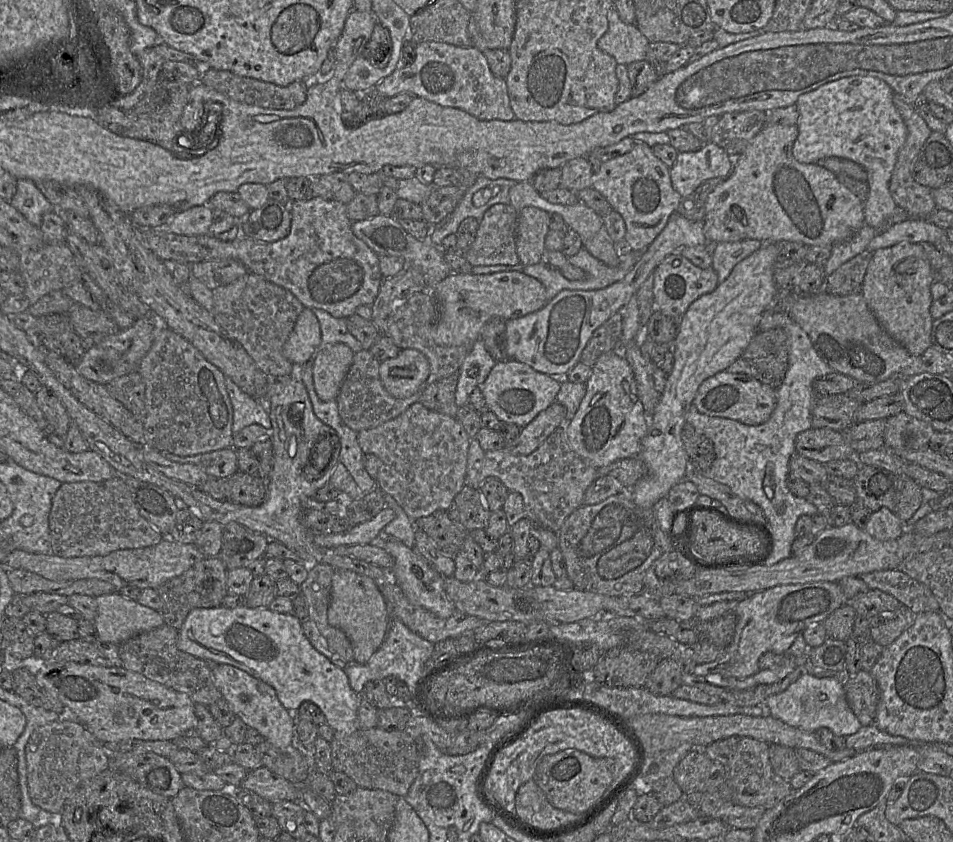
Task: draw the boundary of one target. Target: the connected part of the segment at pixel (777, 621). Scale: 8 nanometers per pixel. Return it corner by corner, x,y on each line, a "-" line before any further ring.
811,582
805,584
790,584
776,586
764,591
754,592
734,608
737,622
734,636
724,653
713,662
696,664
692,673
696,676
721,675
737,679
748,678
758,671
759,658
766,652
776,654
786,653
796,637
812,625
823,621
836,609
846,604
839,582

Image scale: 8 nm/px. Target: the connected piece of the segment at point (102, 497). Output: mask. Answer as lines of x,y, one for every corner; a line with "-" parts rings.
121,477
103,482
63,483
52,498
49,530
51,553
64,558
104,556
117,550
146,548
164,538
140,515

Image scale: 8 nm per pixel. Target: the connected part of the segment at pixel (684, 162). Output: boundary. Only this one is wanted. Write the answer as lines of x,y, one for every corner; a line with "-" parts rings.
709,142
698,151
678,152
670,168
673,188
683,197
693,193
703,182
712,178
727,178
734,166
734,158

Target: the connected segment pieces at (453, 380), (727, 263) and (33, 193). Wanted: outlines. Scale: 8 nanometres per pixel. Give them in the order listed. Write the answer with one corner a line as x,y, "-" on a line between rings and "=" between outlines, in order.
454,373
427,385
422,391
419,402
429,410
456,417
458,407
455,403
455,392
458,378
459,373
=
756,239
713,244
710,251
713,257
712,268
718,276
718,283
724,282
740,261
757,251
764,243
=
17,179
17,191
10,204
36,227
40,227
45,214
54,211
53,205
30,179

